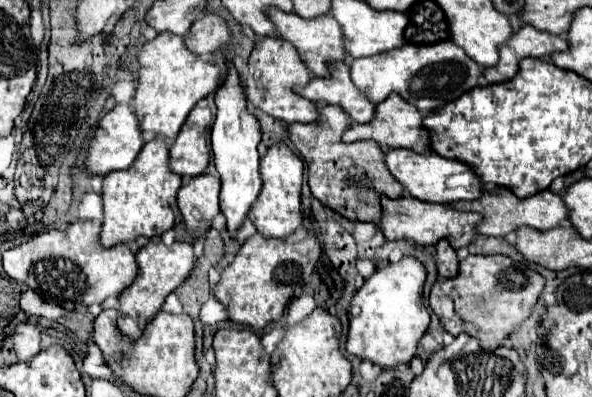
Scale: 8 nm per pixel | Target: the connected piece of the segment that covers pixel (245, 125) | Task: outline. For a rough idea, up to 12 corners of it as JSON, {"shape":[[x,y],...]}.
{"shape":[[233,64],[215,94],[211,148],[227,232],[261,192],[261,130]]}

